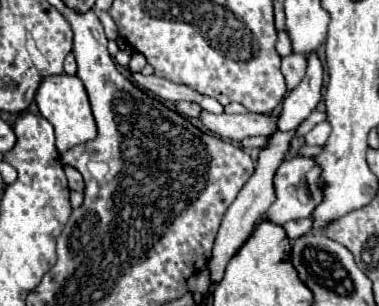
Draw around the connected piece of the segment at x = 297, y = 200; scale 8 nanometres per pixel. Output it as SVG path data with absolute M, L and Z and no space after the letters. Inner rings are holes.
M291 157L281 163L281 167L275 173L275 193L277 199L267 211L267 219L273 223L287 223L293 219L303 219L313 213L313 209L321 203L325 183L321 181L321 167L313 161L313 157Z

